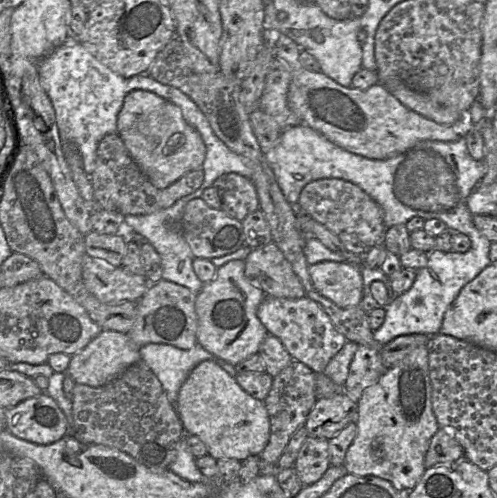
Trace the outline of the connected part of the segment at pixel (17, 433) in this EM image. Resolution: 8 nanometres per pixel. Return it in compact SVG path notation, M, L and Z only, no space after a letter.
M46 392L5 410L6 429L15 437L48 445L68 434L68 422L57 403Z

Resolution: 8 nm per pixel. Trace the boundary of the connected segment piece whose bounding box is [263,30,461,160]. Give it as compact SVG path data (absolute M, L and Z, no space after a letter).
M264 30L263 36L265 43L271 42L274 57L280 59L290 71L291 82L287 94L290 109L301 120L301 124L316 130L344 150L369 159L383 160L401 154L423 140L452 142L461 137L453 127L436 123L404 106L381 83L367 89L345 87L321 71L306 70L299 61L301 48L285 34L277 30Z

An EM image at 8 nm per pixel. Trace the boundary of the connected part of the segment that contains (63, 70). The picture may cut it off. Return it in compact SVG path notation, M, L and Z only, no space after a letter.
M70 35L60 47L38 61L38 75L55 111L62 148L63 143L73 143L78 148L88 175L94 171L99 142L106 135L117 133L117 116L125 96L133 90L147 90L177 105L184 120L203 139L206 147L206 156L201 168L204 178L194 194L203 187L213 187L214 181L224 174L237 173L252 179L252 170L245 163L244 157L233 152L215 135L207 118L190 97L178 88L162 84L147 74L123 77L114 73Z

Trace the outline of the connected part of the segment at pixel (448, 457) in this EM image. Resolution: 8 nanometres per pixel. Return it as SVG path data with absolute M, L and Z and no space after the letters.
M440 427L430 441L425 455L426 469L442 463L454 463L464 458L464 449L455 439L452 428Z

